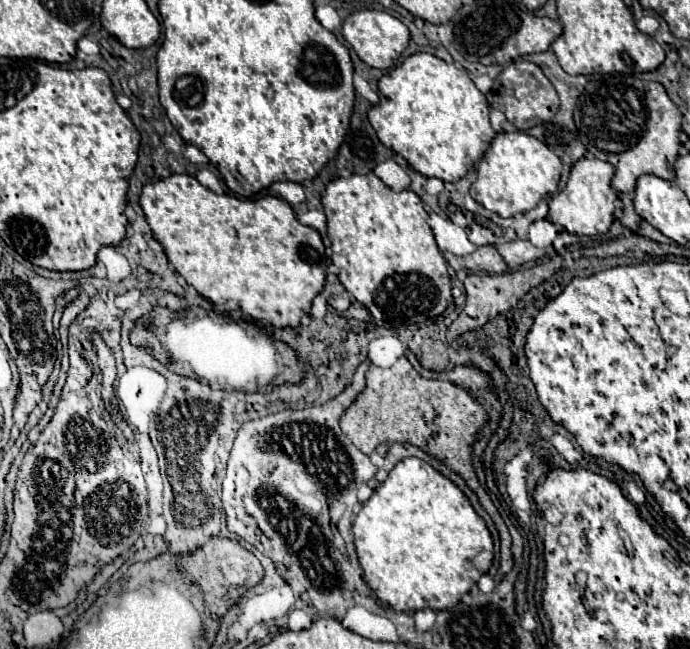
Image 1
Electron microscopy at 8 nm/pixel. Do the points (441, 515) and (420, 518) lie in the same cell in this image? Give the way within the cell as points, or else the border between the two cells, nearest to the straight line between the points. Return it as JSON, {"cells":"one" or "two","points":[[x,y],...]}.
{"cells":"one","points":[[430,513]]}

